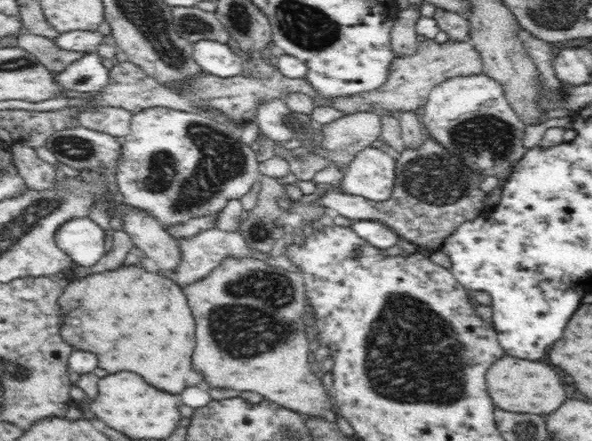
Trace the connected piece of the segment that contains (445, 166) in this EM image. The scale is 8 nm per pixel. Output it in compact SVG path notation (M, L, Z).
M434 138L425 139L420 148L406 148L400 153L400 157L395 160L395 186L392 196L386 201L374 202L360 195L339 192L332 188L322 202L326 207L336 209L341 216L348 219L382 222L386 226L390 226L390 230L394 230L400 238L416 244L420 249L430 250L430 253L441 250L446 239L455 233L454 231L458 226L461 226L464 222L475 221L482 214L488 193L480 190L478 186L484 181L485 177L472 172L459 157L452 155L446 148L442 148Z

